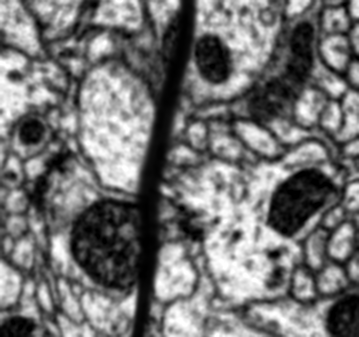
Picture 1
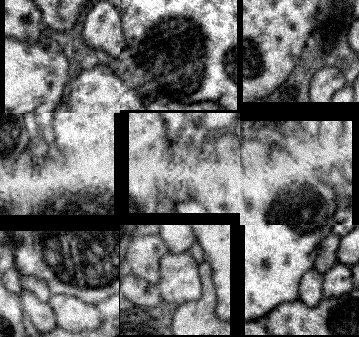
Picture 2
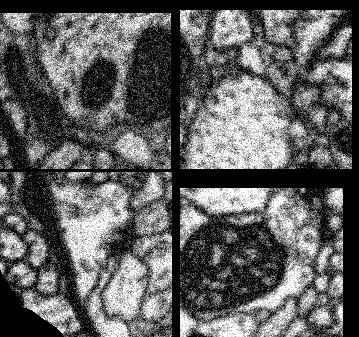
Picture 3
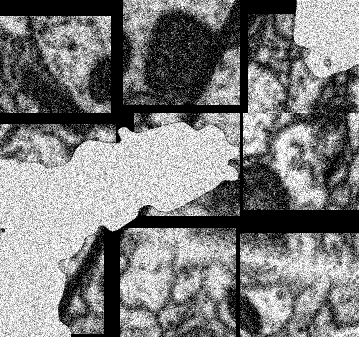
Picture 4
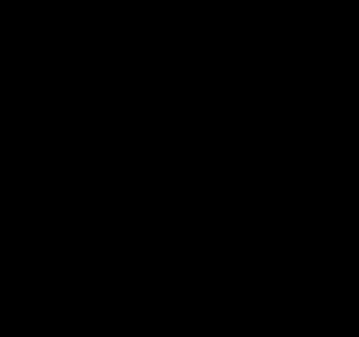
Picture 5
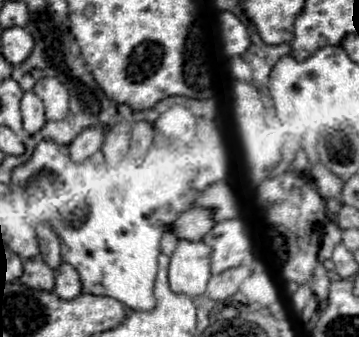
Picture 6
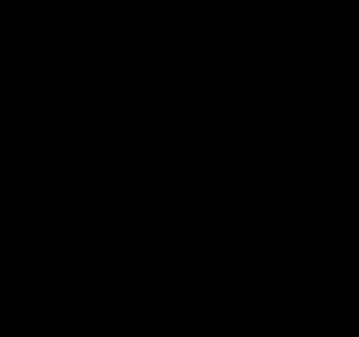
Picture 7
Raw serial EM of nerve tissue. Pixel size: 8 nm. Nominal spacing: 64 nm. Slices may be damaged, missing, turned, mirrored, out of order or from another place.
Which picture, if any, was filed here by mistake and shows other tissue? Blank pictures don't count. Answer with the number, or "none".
none

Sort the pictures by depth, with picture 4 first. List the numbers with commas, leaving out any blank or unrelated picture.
4, 3, 1, 6, 2

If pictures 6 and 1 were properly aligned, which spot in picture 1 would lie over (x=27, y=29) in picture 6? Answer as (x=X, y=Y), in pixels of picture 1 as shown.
(x=319, y=33)

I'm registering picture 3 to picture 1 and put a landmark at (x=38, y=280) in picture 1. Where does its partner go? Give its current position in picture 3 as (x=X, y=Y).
(x=322, y=307)

